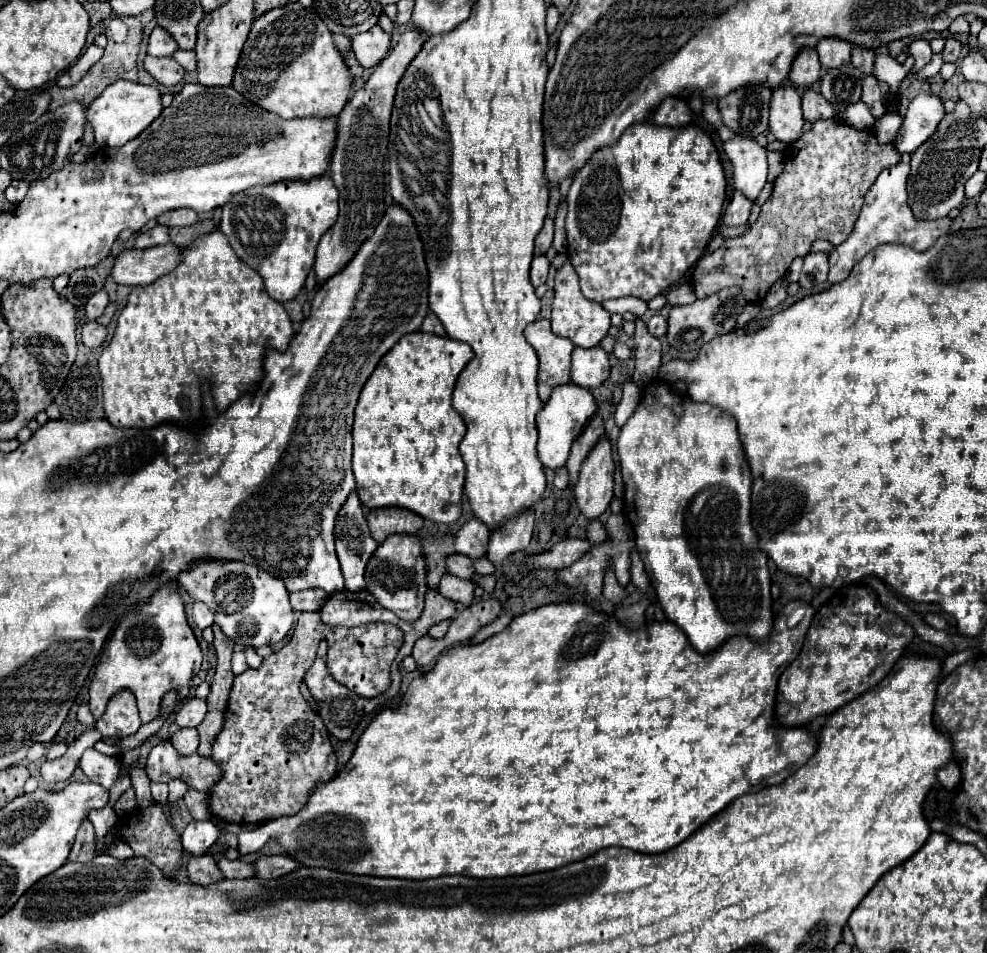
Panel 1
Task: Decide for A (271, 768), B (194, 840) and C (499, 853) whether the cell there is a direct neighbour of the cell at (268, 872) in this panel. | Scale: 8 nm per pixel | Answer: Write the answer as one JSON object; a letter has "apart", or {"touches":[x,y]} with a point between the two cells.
{"A":"apart","B":"apart","C":{"touches":[293,857]}}

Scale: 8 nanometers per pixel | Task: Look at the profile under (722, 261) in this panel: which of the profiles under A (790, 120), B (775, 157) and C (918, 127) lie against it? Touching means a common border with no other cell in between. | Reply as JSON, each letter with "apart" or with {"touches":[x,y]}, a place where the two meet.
{"A":{"touches":[796,139]},"B":{"touches":[783,167]},"C":{"touches":[896,148]}}

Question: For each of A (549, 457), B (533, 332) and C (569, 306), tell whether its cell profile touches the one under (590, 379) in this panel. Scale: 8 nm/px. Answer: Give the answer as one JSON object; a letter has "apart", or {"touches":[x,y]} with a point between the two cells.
{"A":{"touches":[581,386]},"B":{"touches":[570,364]},"C":{"touches":[586,347]}}

